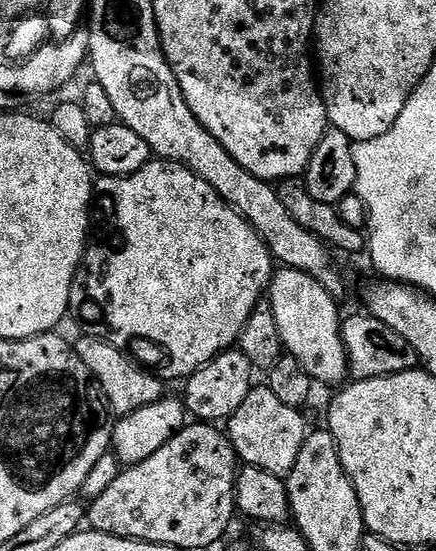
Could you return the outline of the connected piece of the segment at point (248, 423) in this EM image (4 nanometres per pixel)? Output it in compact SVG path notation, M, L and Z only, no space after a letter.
M266 384L252 385L241 408L225 423L225 433L233 444L236 459L253 468L286 476L293 464L297 464L301 444L305 444L309 433L303 413L302 409L289 408L289 404L284 404Z

